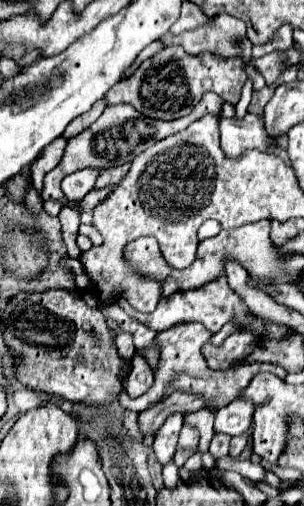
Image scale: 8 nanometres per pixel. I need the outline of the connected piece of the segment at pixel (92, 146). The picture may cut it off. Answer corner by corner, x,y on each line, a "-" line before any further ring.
207,92
201,102
193,108
191,114
179,118
179,120
171,120
171,122
161,122
161,120
153,120
153,118
145,118
143,114
139,114
135,108
131,108
129,104
117,104
117,106
107,106
105,112
99,116
97,122
93,122
87,130
83,130
79,136
71,138
69,144
67,144
67,150
65,150
65,156
63,160
59,162
57,168
53,168
51,172
45,174
45,180
43,180
43,200
63,200
67,202
67,198
63,196
59,184
61,180
75,172
75,170
81,170
81,168
113,168
113,166
121,166
121,164
127,164
131,162
135,156
139,156
139,152
143,152
145,148
149,148
151,144
167,138
169,134
175,134
175,132
181,132
185,130
189,124
193,124
195,120
199,120
201,116
205,114
213,114
213,116
219,116
221,114
221,108
223,108
223,102
217,94
213,92

